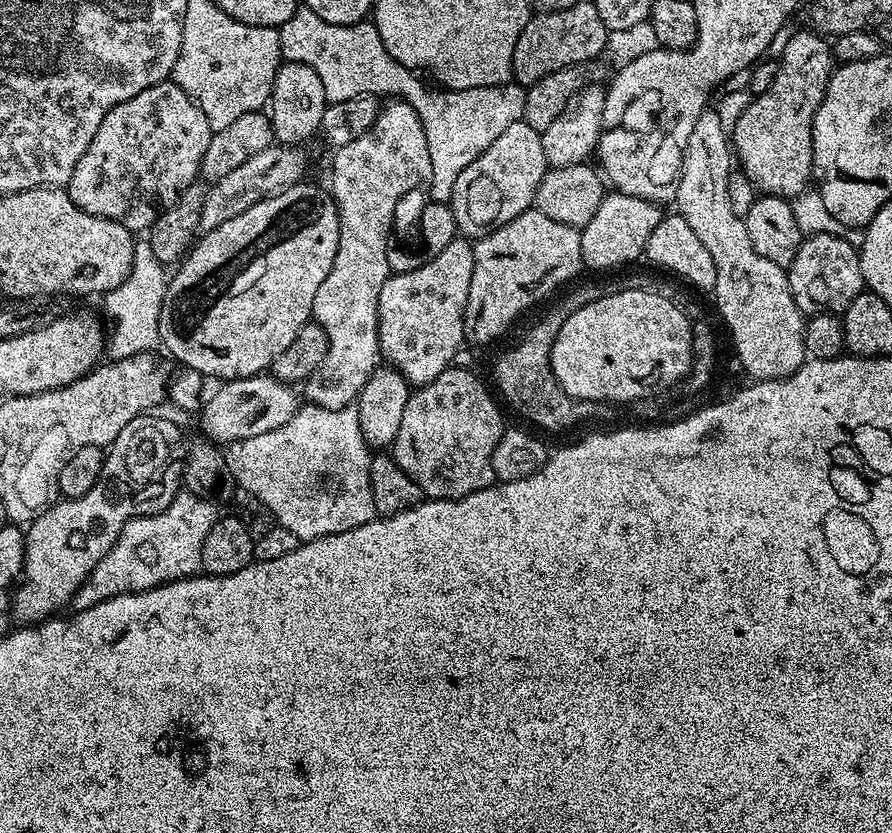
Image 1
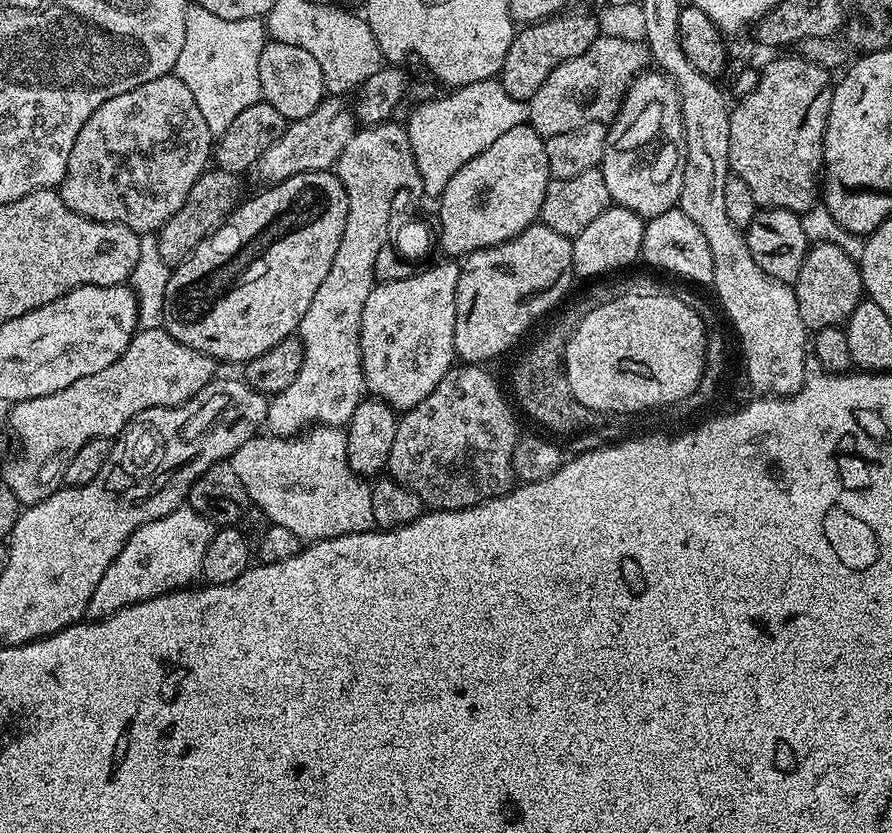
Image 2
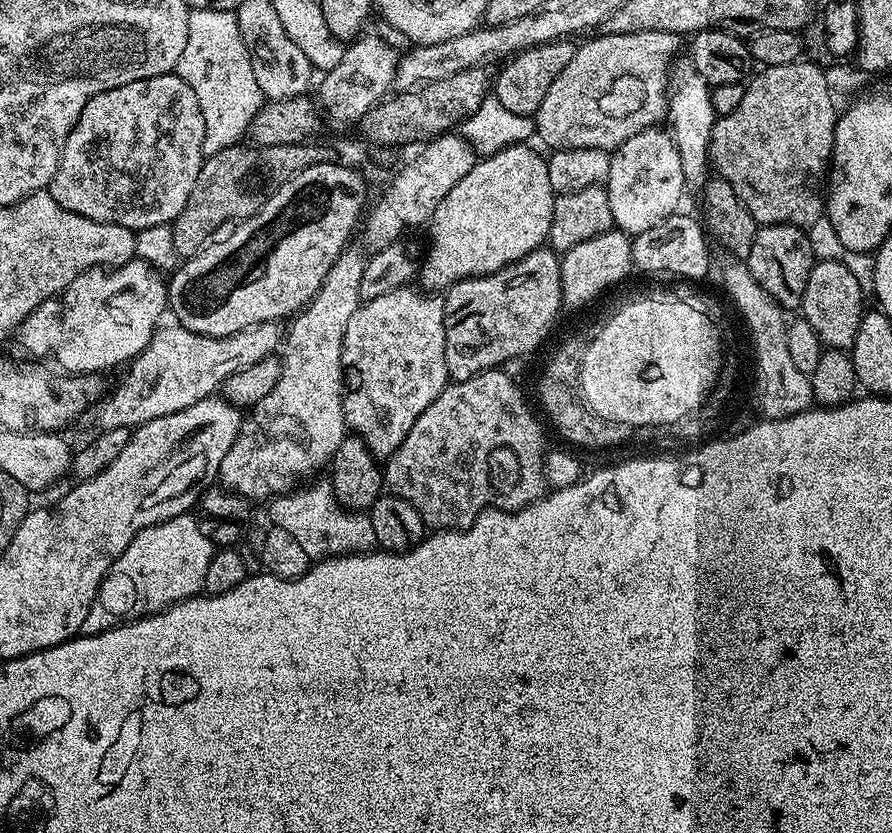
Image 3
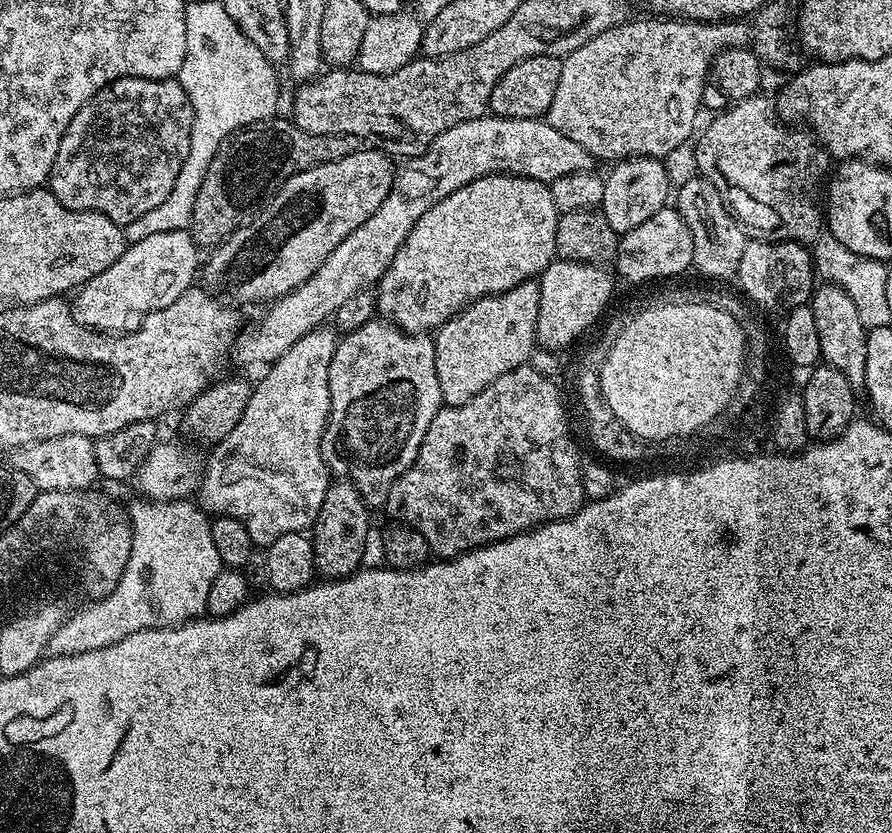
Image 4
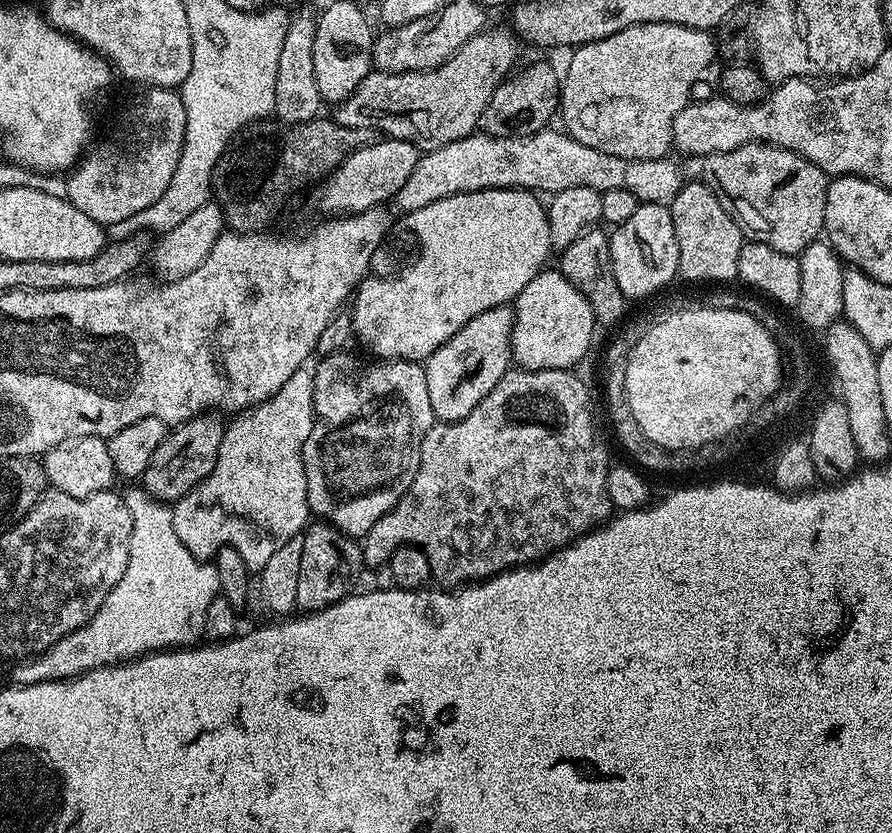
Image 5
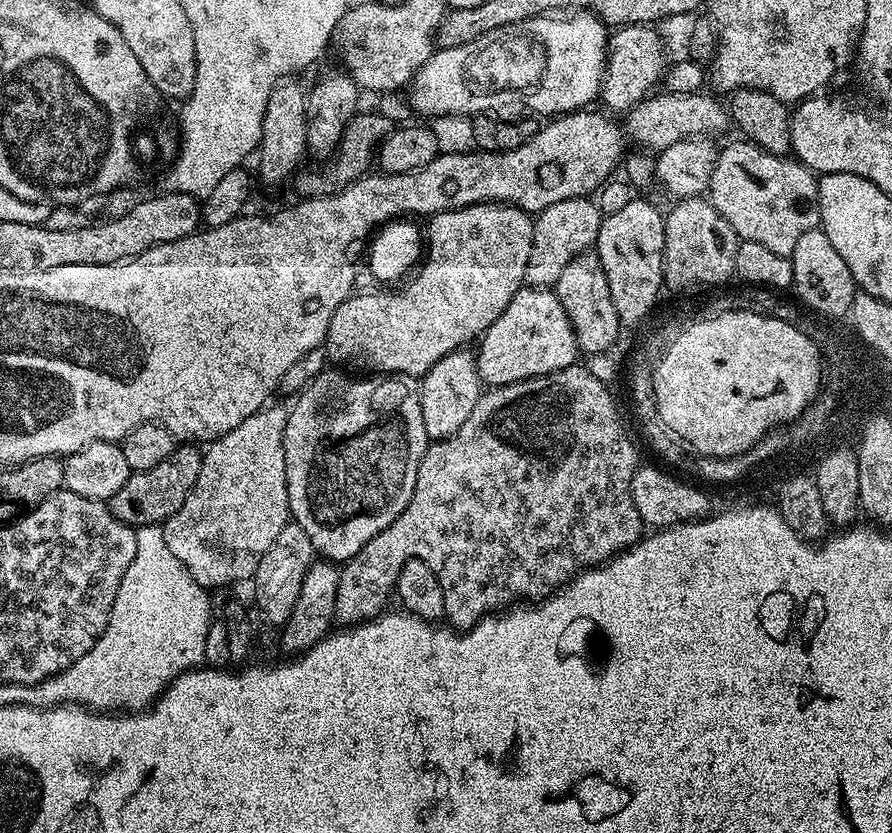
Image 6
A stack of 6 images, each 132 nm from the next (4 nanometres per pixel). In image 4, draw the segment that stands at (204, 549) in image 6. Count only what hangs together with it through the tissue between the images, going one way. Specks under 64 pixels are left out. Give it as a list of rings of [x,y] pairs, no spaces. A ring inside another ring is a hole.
[[[321,326],[307,332],[286,354],[282,354],[274,363],[267,365],[264,377],[255,381],[250,402],[239,420],[238,426],[226,434],[219,444],[211,449],[206,471],[198,489],[199,507],[205,513],[219,516],[232,516],[244,524],[253,545],[273,544],[282,534],[295,532],[307,533],[322,510],[322,498],[330,483],[330,473],[322,458],[322,434],[330,414],[330,358],[338,336],[331,327]]]

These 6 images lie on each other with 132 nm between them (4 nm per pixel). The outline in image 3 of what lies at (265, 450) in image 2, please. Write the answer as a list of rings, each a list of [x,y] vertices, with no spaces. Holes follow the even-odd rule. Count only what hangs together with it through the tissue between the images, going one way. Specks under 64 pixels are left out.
[[[316,482],[305,483],[303,486],[297,486],[292,491],[275,497],[267,505],[268,516],[272,519],[271,523],[291,534],[304,547],[309,561],[312,562],[327,560],[333,556],[355,556],[357,552],[373,551],[377,543],[374,538],[374,525],[370,523],[370,518],[364,512],[352,512],[349,508],[342,507],[334,494],[331,483],[312,483]]]

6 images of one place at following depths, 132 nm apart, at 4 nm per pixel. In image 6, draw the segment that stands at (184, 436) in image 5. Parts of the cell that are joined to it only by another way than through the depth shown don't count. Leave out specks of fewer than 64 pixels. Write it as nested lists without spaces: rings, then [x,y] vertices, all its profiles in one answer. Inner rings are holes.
[[[177,447],[176,452],[170,454],[170,458],[166,458],[166,462],[161,462],[151,470],[132,474],[126,486],[122,486],[122,490],[118,490],[118,494],[112,496],[110,501],[112,513],[122,523],[131,524],[135,529],[151,524],[163,525],[165,520],[169,520],[180,509],[182,502],[186,502],[194,482],[198,482],[198,470],[201,466],[202,452],[199,447]]]

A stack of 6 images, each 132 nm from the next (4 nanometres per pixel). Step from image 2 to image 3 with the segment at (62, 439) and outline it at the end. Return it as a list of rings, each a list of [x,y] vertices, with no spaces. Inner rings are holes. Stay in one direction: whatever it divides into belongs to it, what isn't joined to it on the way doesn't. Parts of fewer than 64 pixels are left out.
[[[276,322],[255,324],[229,336],[203,336],[179,326],[164,327],[157,327],[150,342],[127,365],[128,373],[117,382],[116,389],[99,401],[101,429],[132,430],[159,416],[186,410],[186,406],[209,399],[230,374],[262,362],[282,344],[282,328]]]

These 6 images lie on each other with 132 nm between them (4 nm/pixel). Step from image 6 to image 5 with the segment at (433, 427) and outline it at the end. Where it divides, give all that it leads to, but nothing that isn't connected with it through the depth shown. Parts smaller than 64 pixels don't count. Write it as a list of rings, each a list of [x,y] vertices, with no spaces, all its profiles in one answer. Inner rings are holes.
[[[511,307],[486,310],[478,314],[478,318],[470,318],[470,322],[466,322],[466,326],[462,326],[462,330],[454,334],[454,338],[442,342],[442,346],[438,346],[438,350],[428,356],[424,364],[426,390],[430,393],[432,415],[437,421],[466,418],[466,414],[470,414],[470,410],[474,410],[474,406],[478,406],[478,402],[482,402],[482,398],[486,398],[486,394],[490,394],[490,390],[494,390],[494,386],[498,386],[500,379],[510,371],[510,365],[513,363],[512,327],[515,321],[516,317]]]

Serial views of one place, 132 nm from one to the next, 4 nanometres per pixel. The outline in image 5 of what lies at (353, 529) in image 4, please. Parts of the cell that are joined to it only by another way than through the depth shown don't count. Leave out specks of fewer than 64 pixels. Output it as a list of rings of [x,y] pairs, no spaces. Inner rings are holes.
[[[312,522],[305,527],[302,559],[298,569],[298,598],[296,608],[301,613],[317,612],[329,608],[357,591],[356,583],[366,572],[364,550],[359,539],[346,535],[333,524]]]

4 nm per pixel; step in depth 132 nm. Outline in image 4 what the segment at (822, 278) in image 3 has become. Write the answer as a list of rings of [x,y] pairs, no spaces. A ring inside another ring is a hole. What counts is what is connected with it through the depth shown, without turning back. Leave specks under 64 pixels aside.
[[[821,283],[812,293],[810,311],[814,314],[814,326],[818,329],[818,346],[823,363],[845,375],[846,382],[850,382],[852,388],[863,389],[868,329],[862,318],[858,318],[858,306],[854,306],[850,294],[846,294],[846,290],[836,284]]]

